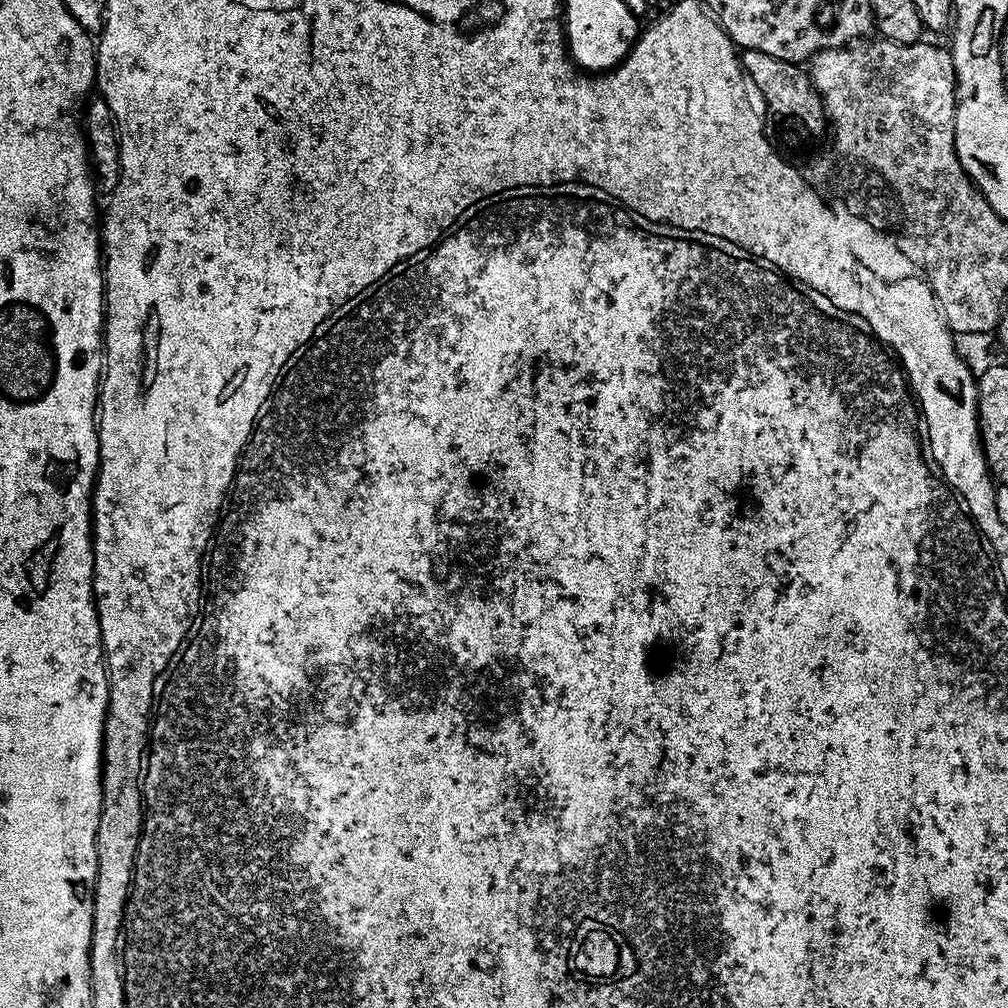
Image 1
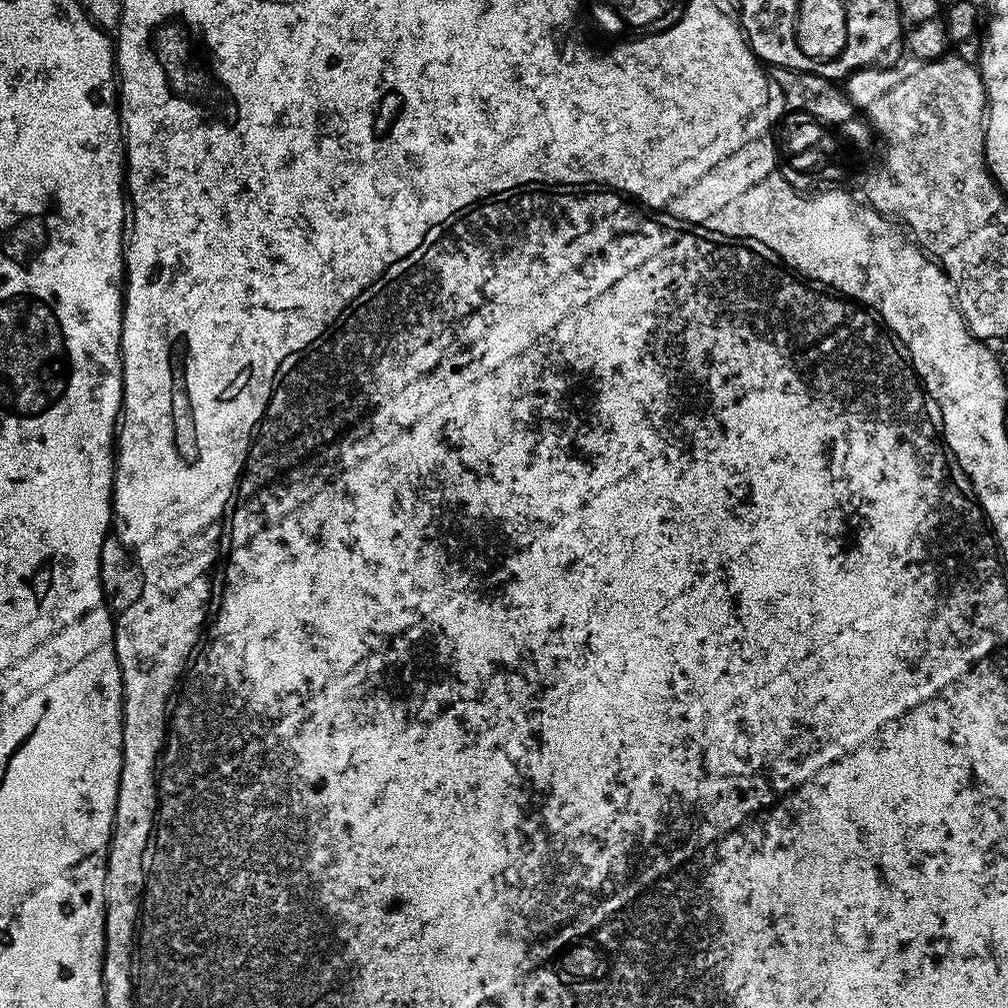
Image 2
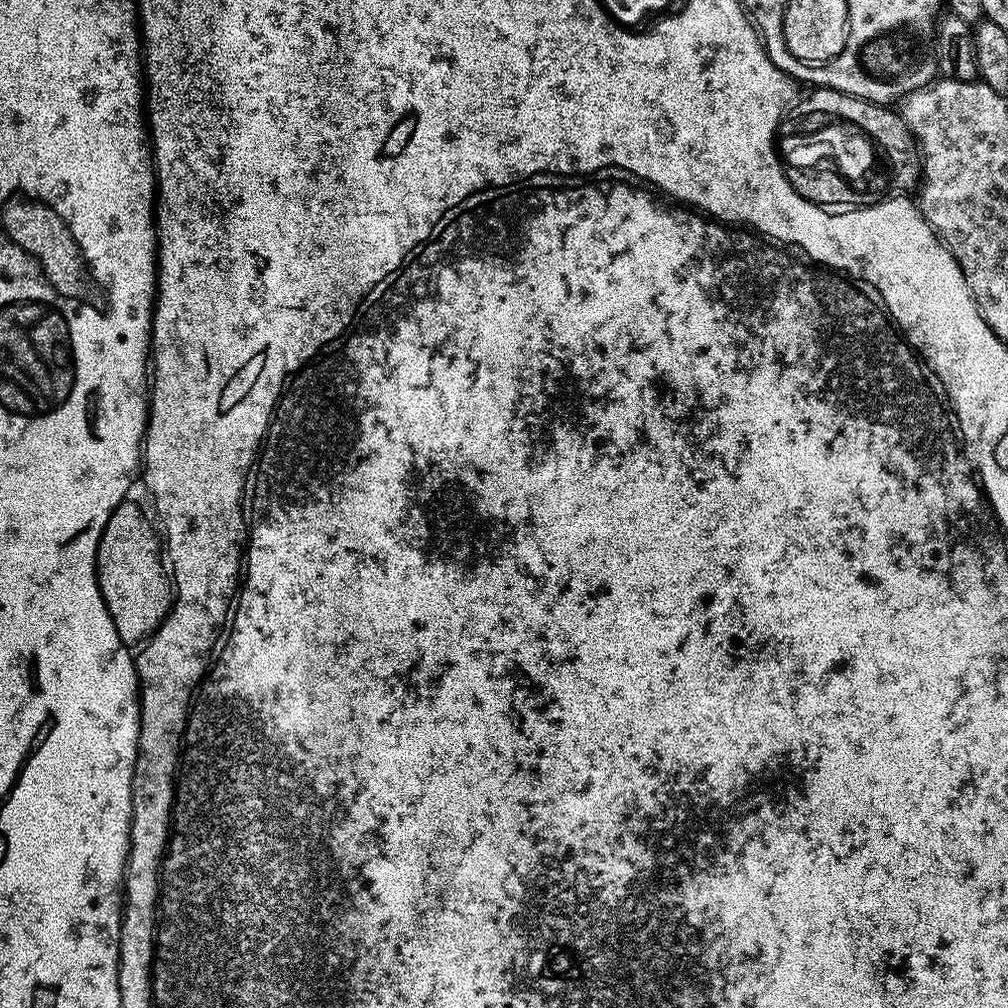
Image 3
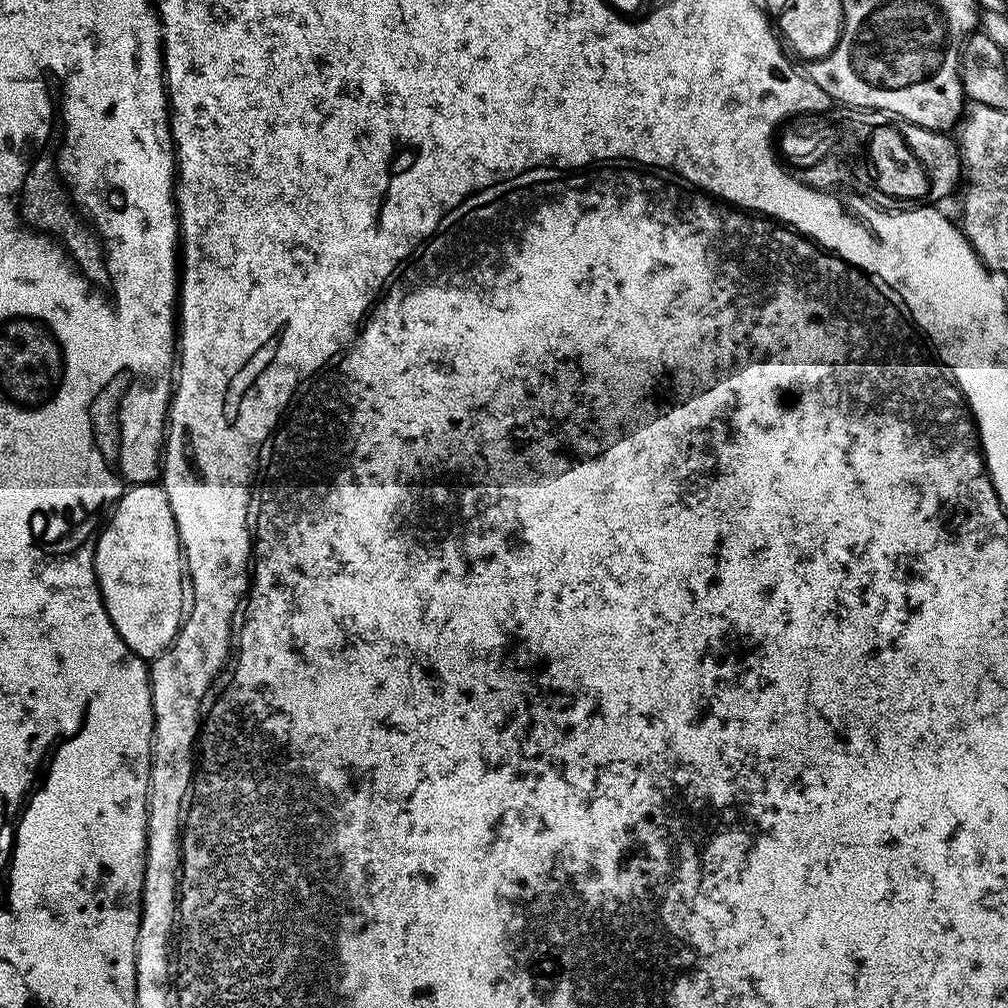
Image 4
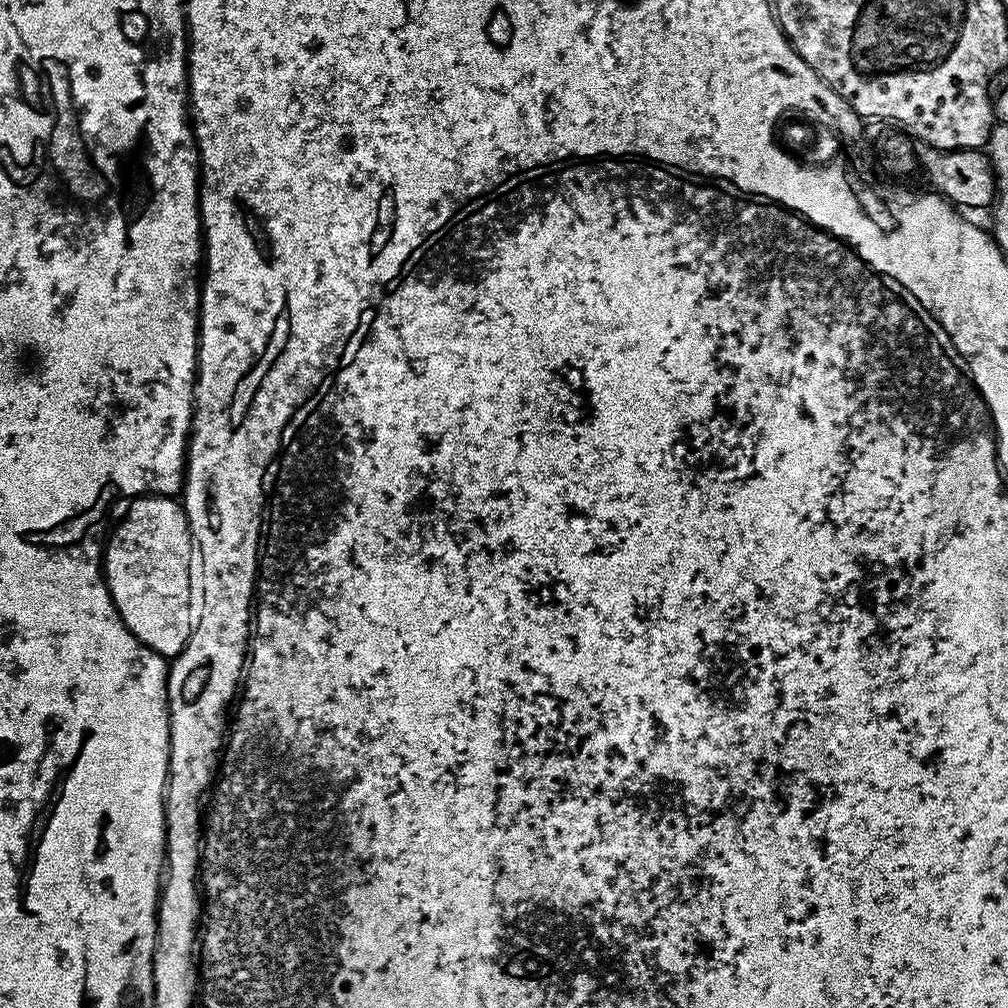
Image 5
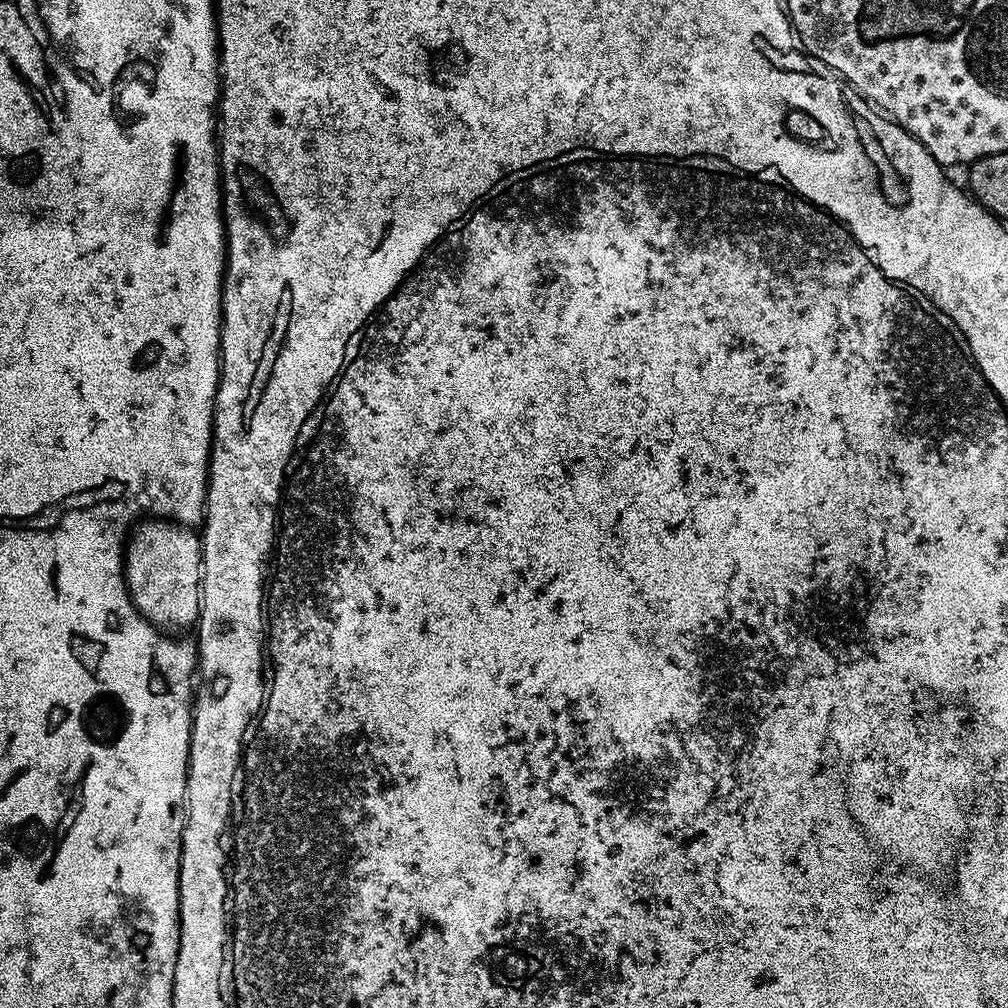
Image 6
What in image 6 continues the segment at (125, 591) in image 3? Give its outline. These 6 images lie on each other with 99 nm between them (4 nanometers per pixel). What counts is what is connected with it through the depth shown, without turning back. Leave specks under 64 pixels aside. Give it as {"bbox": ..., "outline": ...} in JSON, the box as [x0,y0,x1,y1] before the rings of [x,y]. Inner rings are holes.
{"bbox":[124,518,202,634],"outline":[[[148,518],[143,522],[137,523],[131,529],[130,535],[126,540],[126,551],[124,554],[124,581],[128,584],[128,595],[132,598],[132,604],[136,607],[137,612],[140,612],[155,628],[163,630],[168,634],[176,634],[179,628],[188,628],[197,623],[200,618],[200,597],[202,595],[202,540],[199,535],[196,536],[191,527],[183,524],[177,524],[163,518]]]}

